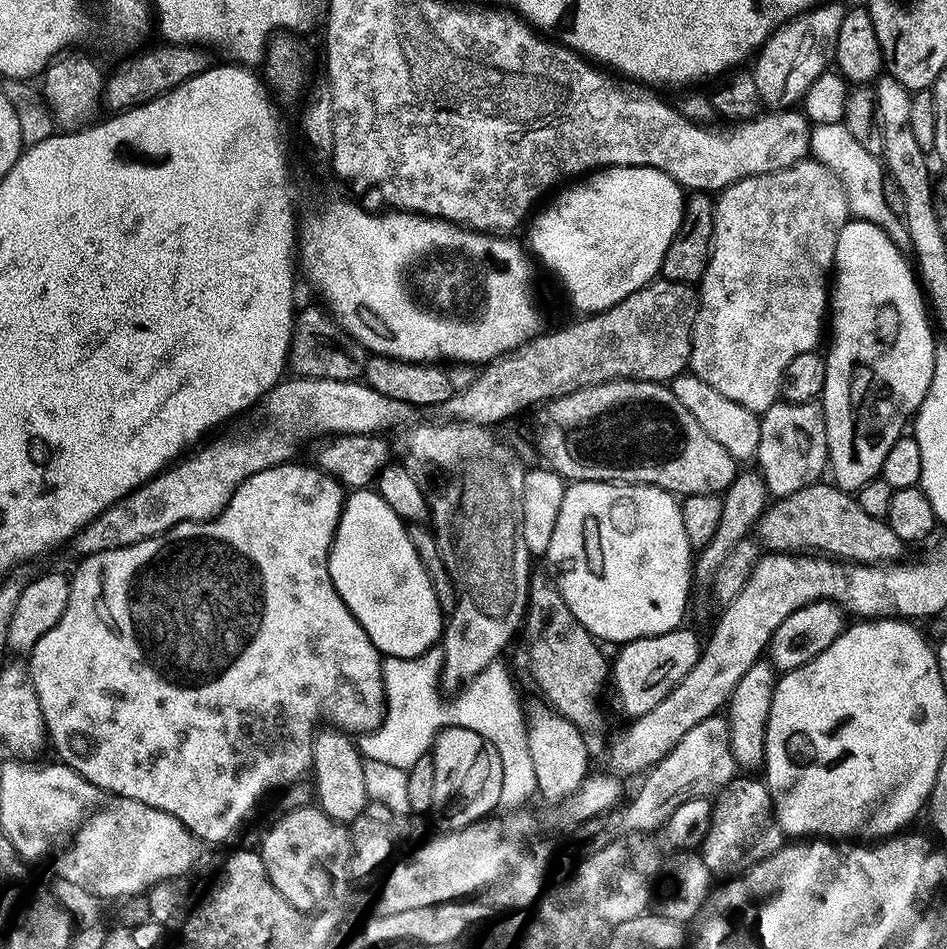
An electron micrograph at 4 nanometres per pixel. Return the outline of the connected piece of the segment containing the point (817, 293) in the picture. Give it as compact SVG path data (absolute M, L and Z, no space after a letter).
M805 158L799 164L793 164L792 167L784 168L781 172L769 172L763 176L744 176L719 193L712 205L712 239L708 263L704 265L704 273L698 281L700 296L698 292L698 307L695 309L695 319L692 321L692 349L688 360L691 375L706 382L706 386L716 390L718 394L738 402L746 410L757 414L763 414L772 404L777 403L786 366L790 366L790 362L794 362L798 354L813 351L820 340L820 331L823 328L825 331L826 309L830 304L828 287L836 258L836 243L842 226L848 223L849 219L848 203L840 185L836 183L835 176L814 158Z

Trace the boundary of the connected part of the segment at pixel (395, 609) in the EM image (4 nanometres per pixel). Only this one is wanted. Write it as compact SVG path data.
M371 487L358 488L347 493L344 509L336 527L336 537L332 540L331 548L328 549L328 577L332 580L334 590L339 594L352 617L366 632L372 645L385 657L414 658L415 656L421 656L441 639L446 623L445 613L440 613L440 602L436 598L436 590L432 586L432 580L428 577L428 572L424 569L424 564L420 561L419 554L416 553L415 542L408 537L408 532L404 528L407 528L405 521L401 520L400 515L380 497L379 491L373 490Z

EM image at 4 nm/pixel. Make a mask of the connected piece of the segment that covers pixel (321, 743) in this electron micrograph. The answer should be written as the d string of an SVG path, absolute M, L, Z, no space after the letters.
M323 730L315 733L312 741L312 763L310 777L316 783L316 800L321 812L325 812L332 820L348 826L358 818L370 803L363 782L363 761L359 747L351 735L339 730Z

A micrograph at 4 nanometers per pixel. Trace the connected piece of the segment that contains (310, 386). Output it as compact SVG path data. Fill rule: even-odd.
M323 378L291 379L285 379L264 395L258 405L261 416L260 429L253 436L240 436L237 440L226 441L225 444L210 444L206 448L201 447L196 450L201 450L201 452L193 451L187 457L188 461L185 459L183 462L176 462L165 468L160 475L147 480L141 488L136 488L123 500L112 504L98 518L94 518L85 528L81 528L70 541L70 549L72 548L76 558L87 558L99 552L109 552L126 546L134 546L143 540L153 540L154 537L168 532L174 526L185 524L191 520L197 522L215 520L216 517L224 513L230 498L236 492L236 487L242 482L246 482L246 478L250 478L255 472L275 468L277 464L289 463L295 457L292 455L296 452L296 440L302 439L303 436L324 436L320 438L371 436L384 434L387 428L401 427L400 429L403 429L413 423L413 405L400 401L398 398L386 397L365 382L325 380Z

